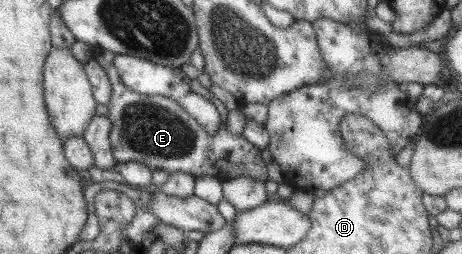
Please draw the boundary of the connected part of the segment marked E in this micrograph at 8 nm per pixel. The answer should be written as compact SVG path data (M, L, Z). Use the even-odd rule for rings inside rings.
M93 48L90 56L106 73L110 81L110 101L108 101L107 116L111 120L109 141L116 162L145 164L151 171L167 170L183 172L194 178L211 176L226 178L226 170L235 164L244 166L244 176L264 181L266 176L265 163L257 156L258 148L252 146L242 134L232 134L225 126L227 110L222 102L213 95L211 104L220 115L220 124L213 135L208 134L178 103L166 97L157 95L144 96L132 92L124 86L113 65L114 52Z

